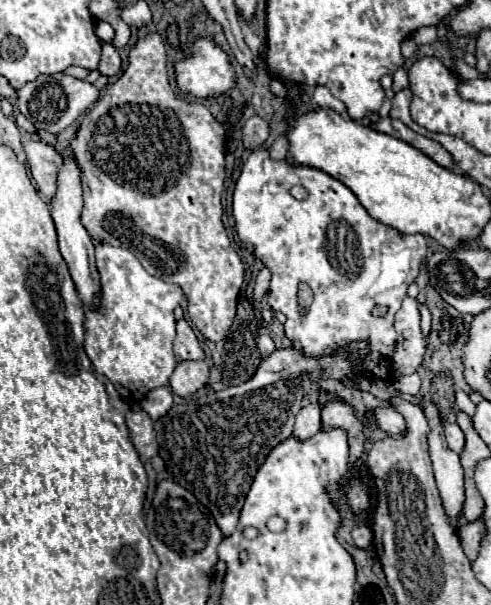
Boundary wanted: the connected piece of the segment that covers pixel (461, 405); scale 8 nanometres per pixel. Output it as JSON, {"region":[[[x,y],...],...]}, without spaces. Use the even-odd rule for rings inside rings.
{"region":[[[457,390],[457,402],[455,402],[455,412],[465,412],[467,416],[473,416],[475,414],[475,404],[471,404],[471,400],[467,398],[465,392]]]}

